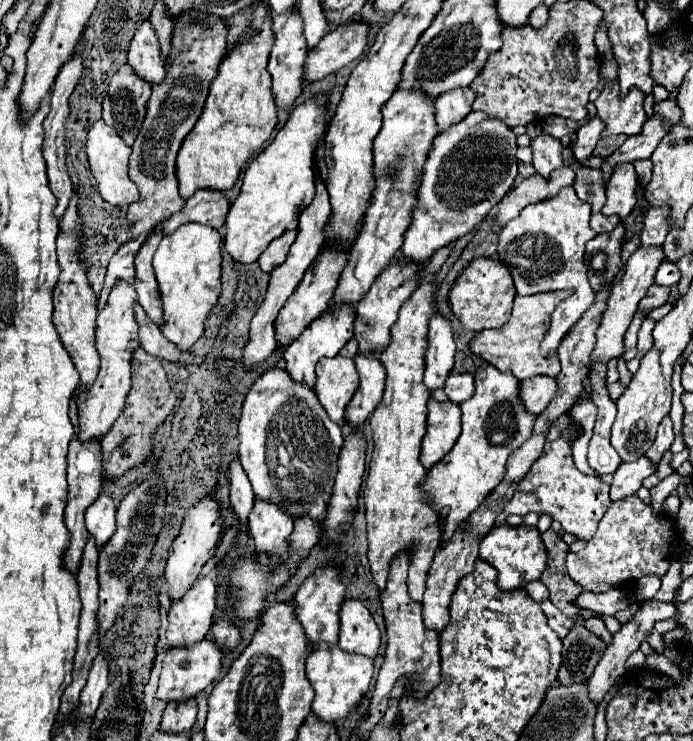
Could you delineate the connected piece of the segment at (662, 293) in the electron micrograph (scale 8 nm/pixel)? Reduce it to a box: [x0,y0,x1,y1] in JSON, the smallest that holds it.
[637,284,669,312]

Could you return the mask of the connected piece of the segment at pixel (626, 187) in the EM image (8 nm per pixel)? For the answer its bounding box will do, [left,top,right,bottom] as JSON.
[603,164,637,218]

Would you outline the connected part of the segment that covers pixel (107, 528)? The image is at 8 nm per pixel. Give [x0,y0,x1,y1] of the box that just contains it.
[85,492,115,548]

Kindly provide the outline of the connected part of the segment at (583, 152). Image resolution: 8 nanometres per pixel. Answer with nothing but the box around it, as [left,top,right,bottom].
[573,116,605,160]

